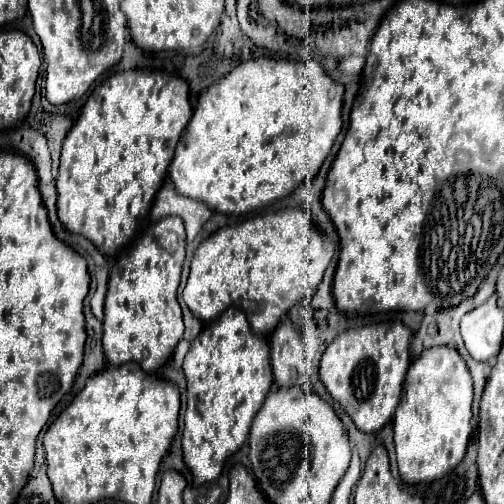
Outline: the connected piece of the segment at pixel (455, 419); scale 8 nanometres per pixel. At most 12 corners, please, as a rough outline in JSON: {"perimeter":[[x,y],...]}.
{"perimeter":[[426,348],[394,414],[406,484],[454,470],[472,434],[456,348]]}

